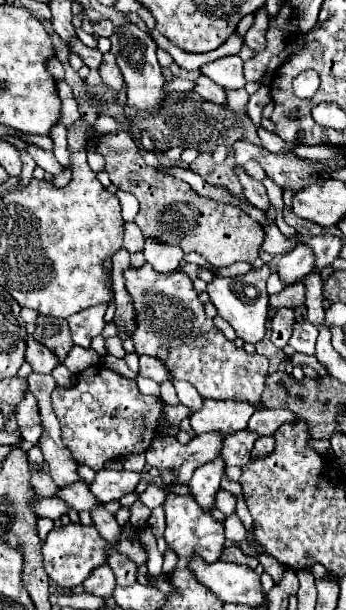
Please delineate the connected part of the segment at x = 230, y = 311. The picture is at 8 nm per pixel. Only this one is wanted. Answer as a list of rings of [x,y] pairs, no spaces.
[[[261,266],[261,268],[257,268],[257,270],[249,272],[249,274],[241,274],[241,276],[233,276],[233,278],[215,276],[207,284],[207,294],[209,294],[209,300],[217,308],[217,316],[227,320],[243,342],[257,344],[265,336],[267,302],[269,302],[269,294],[265,290],[265,282],[267,282],[269,274],[271,274],[269,266]]]

